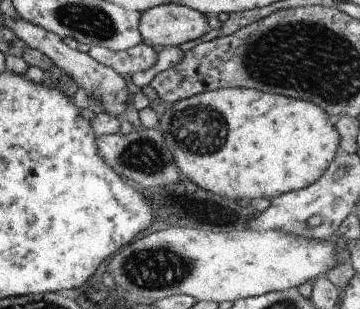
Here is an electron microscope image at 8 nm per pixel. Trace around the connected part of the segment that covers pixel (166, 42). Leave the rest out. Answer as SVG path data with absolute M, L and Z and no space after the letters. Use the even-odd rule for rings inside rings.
M178 4L157 5L140 13L137 30L147 46L179 46L209 30L204 14Z

